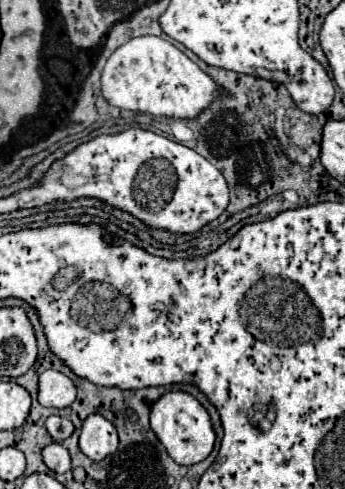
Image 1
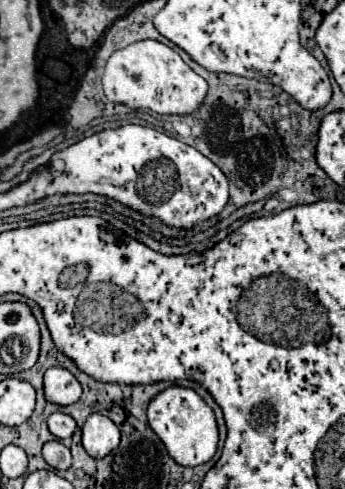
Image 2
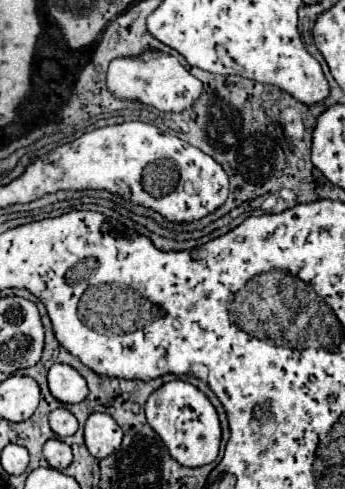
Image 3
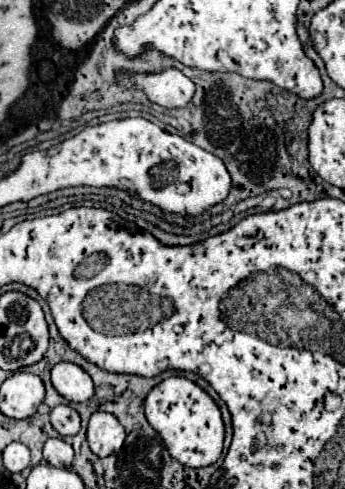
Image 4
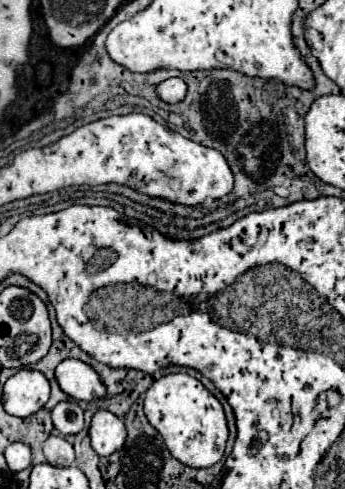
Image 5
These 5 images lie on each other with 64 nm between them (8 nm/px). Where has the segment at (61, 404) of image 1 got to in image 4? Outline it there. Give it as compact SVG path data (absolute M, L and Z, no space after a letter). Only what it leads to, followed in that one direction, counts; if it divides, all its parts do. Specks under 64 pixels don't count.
M60 362L52 368L52 384L70 402L86 402L96 394L88 372L72 362Z

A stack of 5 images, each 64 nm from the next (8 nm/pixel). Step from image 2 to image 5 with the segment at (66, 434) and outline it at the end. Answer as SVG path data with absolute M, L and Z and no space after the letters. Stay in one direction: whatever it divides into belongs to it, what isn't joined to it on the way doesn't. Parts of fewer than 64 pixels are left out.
M60 402L52 410L52 422L62 434L78 434L84 426L84 412L76 402Z

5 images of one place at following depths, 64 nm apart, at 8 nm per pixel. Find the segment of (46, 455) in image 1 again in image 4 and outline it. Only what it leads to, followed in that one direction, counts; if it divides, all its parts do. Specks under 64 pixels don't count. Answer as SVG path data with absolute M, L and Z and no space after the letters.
M48 438L44 444L44 458L56 468L70 468L74 460L74 450L62 438Z

